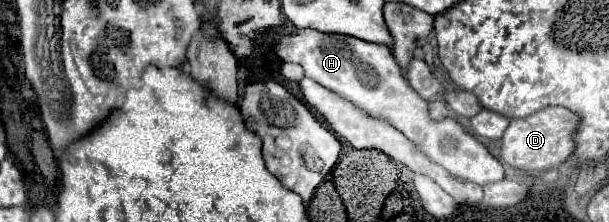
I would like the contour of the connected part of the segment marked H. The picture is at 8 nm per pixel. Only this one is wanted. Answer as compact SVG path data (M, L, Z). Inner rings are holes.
M312 28L306 30L298 30L294 34L284 34L280 38L280 42L274 46L274 52L278 54L280 60L284 62L296 62L304 68L306 76L312 78L314 82L322 84L324 88L336 92L338 96L342 96L344 100L356 104L360 110L364 110L366 114L370 114L372 118L382 118L386 122L390 122L394 128L398 128L404 136L408 136L416 148L420 148L434 164L440 164L442 168L446 168L452 176L462 178L462 180L470 180L474 184L490 184L490 182L498 182L504 178L504 168L502 164L488 152L488 148L478 142L474 136L470 136L456 120L452 118L444 118L440 122L432 120L428 116L428 102L424 98L420 98L410 84L404 80L400 66L396 64L392 50L384 44L372 44L354 36L342 36L342 34L324 34Z

